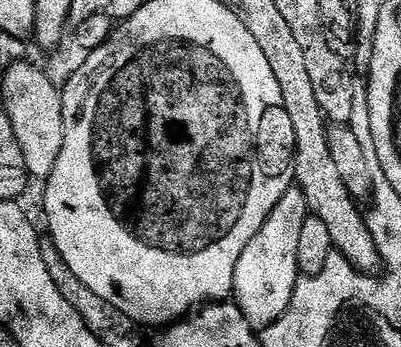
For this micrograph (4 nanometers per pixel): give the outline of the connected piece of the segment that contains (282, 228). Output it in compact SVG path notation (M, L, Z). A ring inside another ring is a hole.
M293 186L278 198L278 206L270 210L266 222L250 238L234 274L235 303L244 311L246 319L253 326L273 324L290 306L294 286L298 279L298 237L302 234L302 222L310 215L306 194L299 186Z

